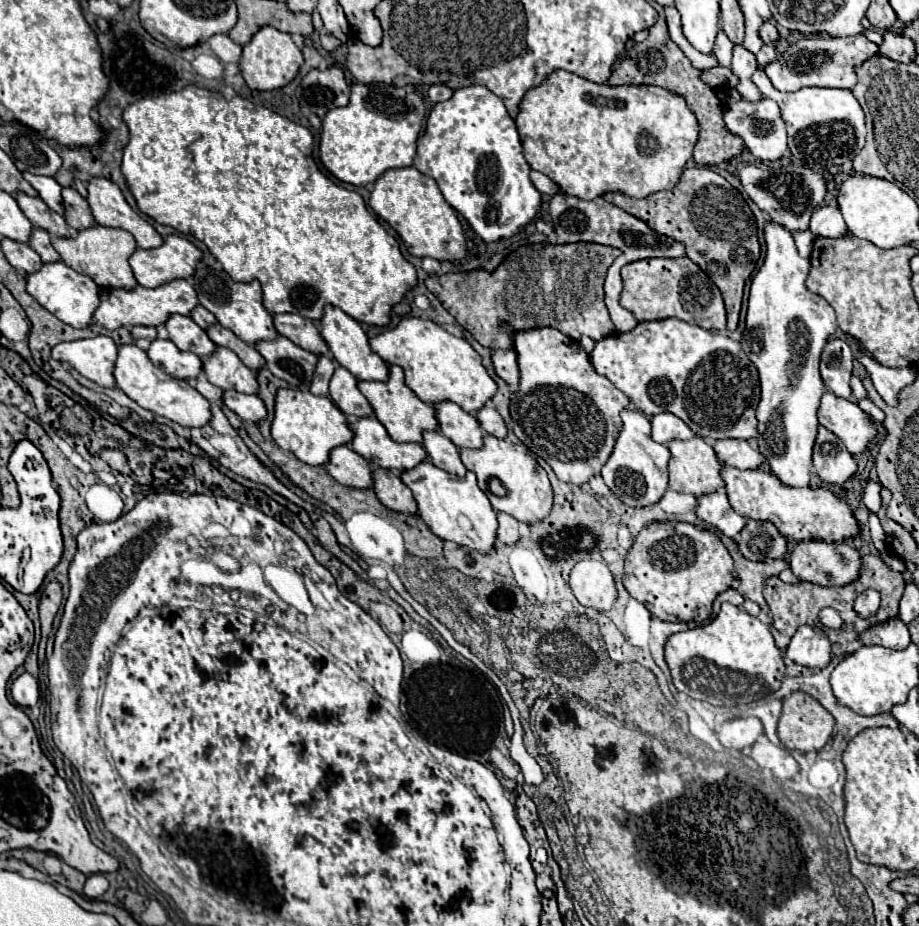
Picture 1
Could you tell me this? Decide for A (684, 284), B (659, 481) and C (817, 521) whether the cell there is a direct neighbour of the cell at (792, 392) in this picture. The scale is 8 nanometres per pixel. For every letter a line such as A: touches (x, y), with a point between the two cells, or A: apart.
A: apart
B: apart
C: touches (785, 484)

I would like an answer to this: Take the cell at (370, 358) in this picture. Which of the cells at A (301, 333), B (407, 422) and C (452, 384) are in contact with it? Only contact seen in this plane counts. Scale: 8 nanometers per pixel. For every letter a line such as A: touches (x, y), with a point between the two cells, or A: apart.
A: touches (322, 337)
B: touches (377, 380)
C: touches (376, 353)

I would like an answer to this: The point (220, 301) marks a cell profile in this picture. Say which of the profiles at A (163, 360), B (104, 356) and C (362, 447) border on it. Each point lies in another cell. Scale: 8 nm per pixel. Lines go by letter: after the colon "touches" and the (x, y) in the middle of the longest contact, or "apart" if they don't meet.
A: apart
B: apart
C: apart

